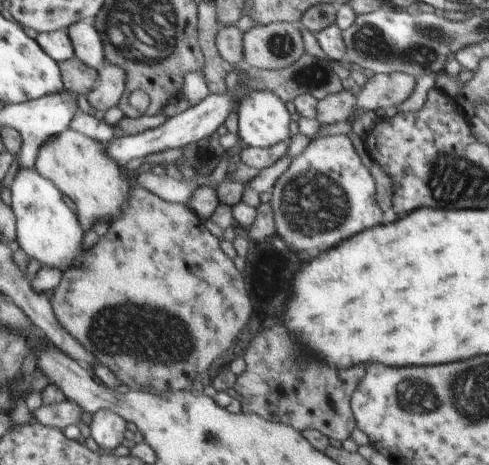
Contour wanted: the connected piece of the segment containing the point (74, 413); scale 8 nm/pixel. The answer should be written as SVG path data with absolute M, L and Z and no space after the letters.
M72 401L41 405L37 410L31 412L32 420L52 428L64 429L66 426L80 424L83 410Z

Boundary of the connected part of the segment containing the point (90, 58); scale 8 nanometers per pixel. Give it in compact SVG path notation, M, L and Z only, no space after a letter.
M91 20L70 25L68 32L75 56L81 63L93 69L100 69L107 64L102 39Z

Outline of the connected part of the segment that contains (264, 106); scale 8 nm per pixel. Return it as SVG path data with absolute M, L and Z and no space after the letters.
M255 90L239 102L238 137L248 147L268 148L289 140L290 113L285 102L272 91Z

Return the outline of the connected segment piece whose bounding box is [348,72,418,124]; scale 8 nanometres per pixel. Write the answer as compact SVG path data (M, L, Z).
M401 72L375 74L368 79L363 88L355 90L357 110L348 121L352 124L358 113L366 111L380 113L385 108L404 102L412 94L417 79Z

